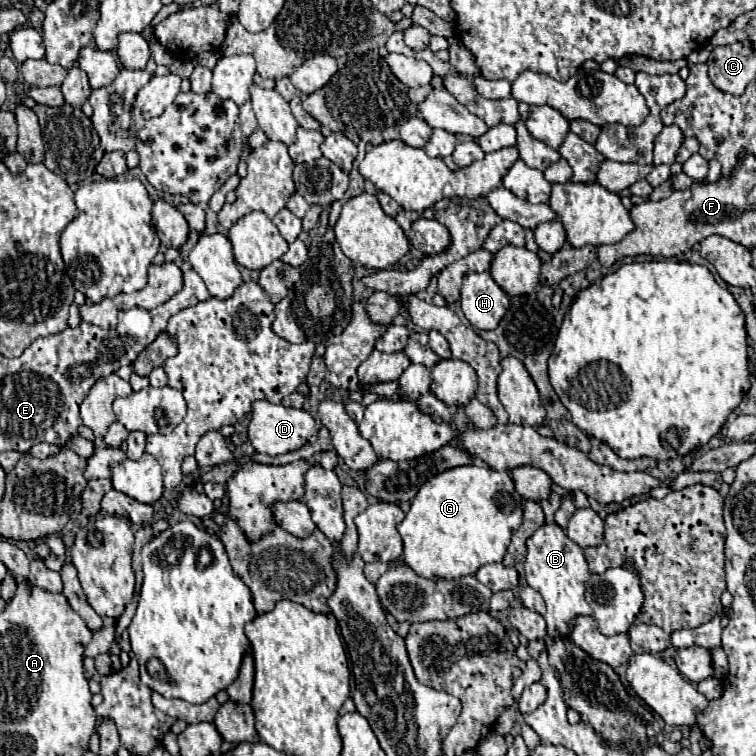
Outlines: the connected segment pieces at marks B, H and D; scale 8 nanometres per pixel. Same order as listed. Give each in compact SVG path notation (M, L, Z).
M544 522L528 540L526 540L526 560L524 560L524 574L526 582L538 590L546 602L546 614L544 620L548 624L548 634L552 638L568 636L570 632L570 620L576 614L588 614L592 616L592 610L588 602L584 600L586 580L590 580L590 570L584 560L582 548L572 542L564 528L560 528L556 522Z
M488 272L468 274L460 290L460 306L468 322L478 330L494 330L510 306L508 294Z
M258 400L252 404L252 420L248 424L248 440L256 452L268 454L268 456L286 454L286 452L302 448L312 434L316 434L316 422L306 410L284 408L282 404L270 404L264 400Z

